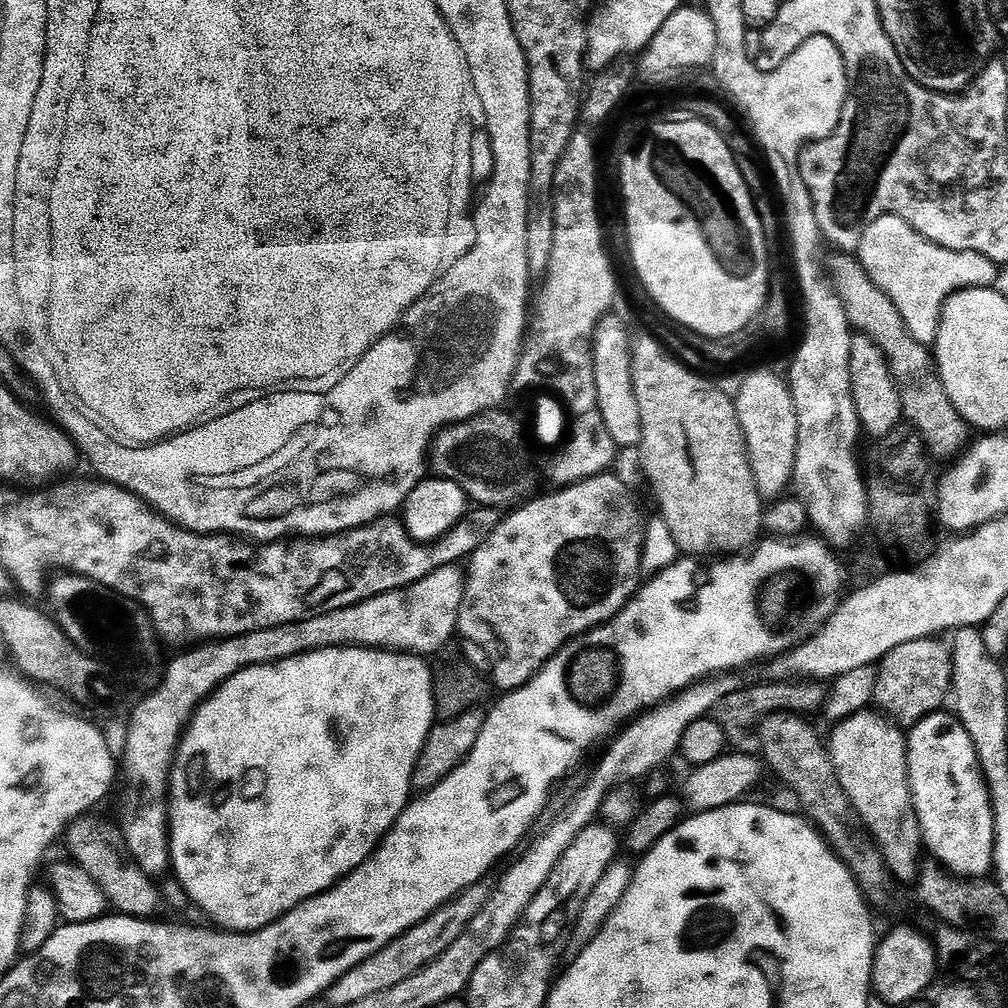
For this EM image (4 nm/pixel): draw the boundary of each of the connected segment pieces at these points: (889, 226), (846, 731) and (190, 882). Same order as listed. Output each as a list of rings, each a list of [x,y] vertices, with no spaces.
[[[883,216],[868,227],[866,234],[862,234],[858,259],[860,265],[868,271],[868,277],[878,286],[878,290],[882,290],[886,298],[890,298],[890,302],[898,306],[898,314],[902,314],[902,322],[906,322],[906,330],[910,330],[910,334],[918,338],[918,342],[929,346],[935,345],[936,335],[940,329],[940,318],[944,315],[945,302],[956,292],[967,288],[993,287],[1001,272],[993,260],[982,254],[946,250],[930,242],[900,216]]]
[[[872,711],[843,717],[832,737],[827,737],[828,753],[832,755],[842,790],[846,790],[856,813],[875,836],[893,877],[897,881],[915,881],[922,864],[922,833],[908,777],[908,738],[891,715]]]
[[[327,648],[326,650],[318,650],[317,652],[307,652],[304,656],[296,656],[293,660],[280,660],[276,664],[257,664],[254,668],[244,668],[238,674],[231,676],[225,684],[221,684],[197,708],[196,715],[192,717],[180,741],[172,770],[172,779],[170,781],[170,868],[176,879],[180,880],[182,886],[188,891],[189,901],[193,905],[200,904],[201,910],[206,915],[213,916],[217,920],[215,923],[221,929],[231,930],[233,932],[257,932],[266,926],[270,926],[275,920],[282,918],[302,902],[306,902],[323,892],[329,892],[334,885],[340,883],[344,877],[350,875],[358,866],[362,866],[372,857],[373,852],[379,848],[380,841],[387,836],[388,831],[396,825],[397,818],[408,807],[410,797],[414,792],[412,775],[416,769],[418,758],[424,749],[426,738],[430,734],[430,730],[436,719],[436,703],[434,702],[434,690],[432,689],[432,669],[429,661],[402,652],[390,652],[379,648]]]

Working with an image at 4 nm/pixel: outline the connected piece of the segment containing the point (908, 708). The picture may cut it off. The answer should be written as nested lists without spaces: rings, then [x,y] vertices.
[[[940,638],[906,642],[884,657],[878,670],[878,684],[882,696],[892,700],[891,715],[901,725],[916,724],[933,712],[941,711],[949,703],[953,695],[952,649],[944,642]]]

